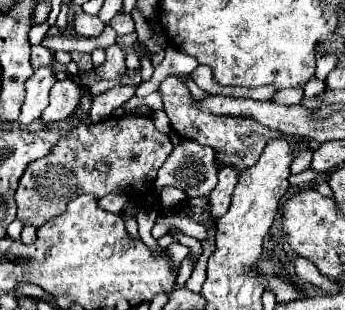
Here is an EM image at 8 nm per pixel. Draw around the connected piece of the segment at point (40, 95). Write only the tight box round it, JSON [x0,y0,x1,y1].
[19,67,55,125]

